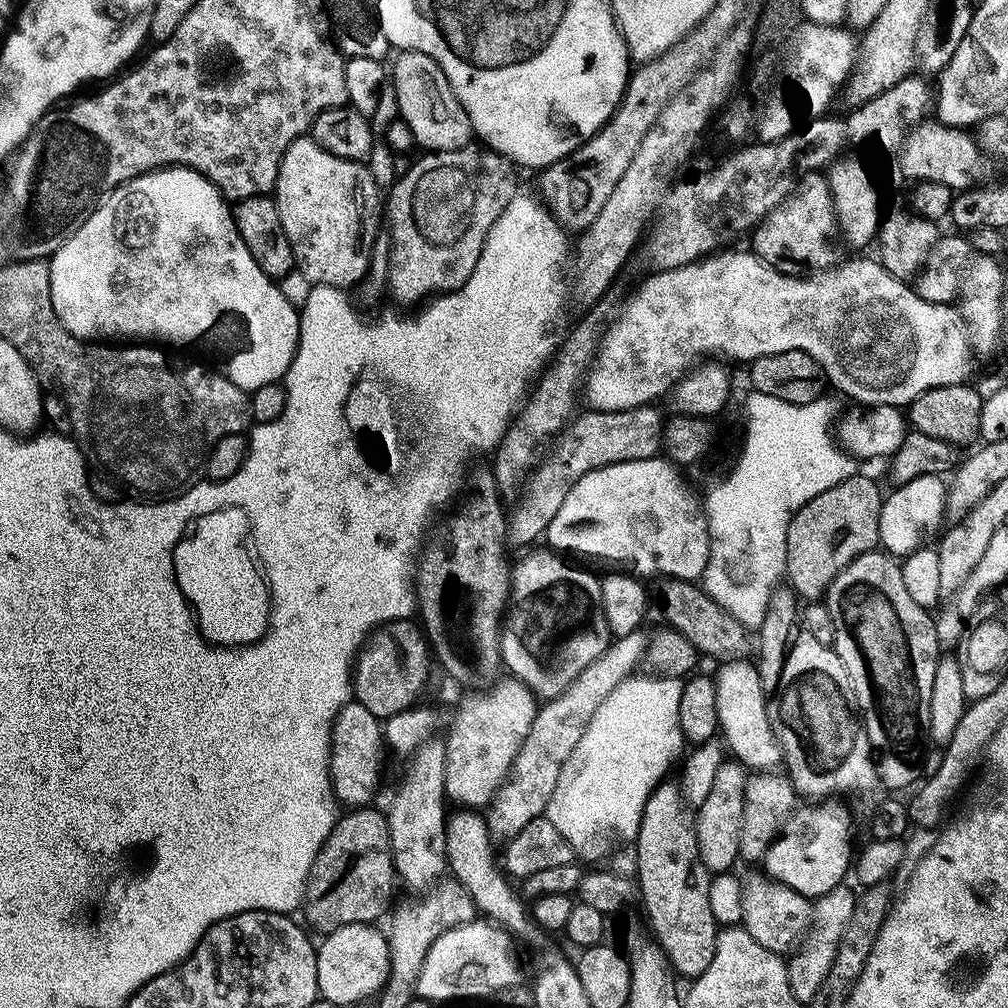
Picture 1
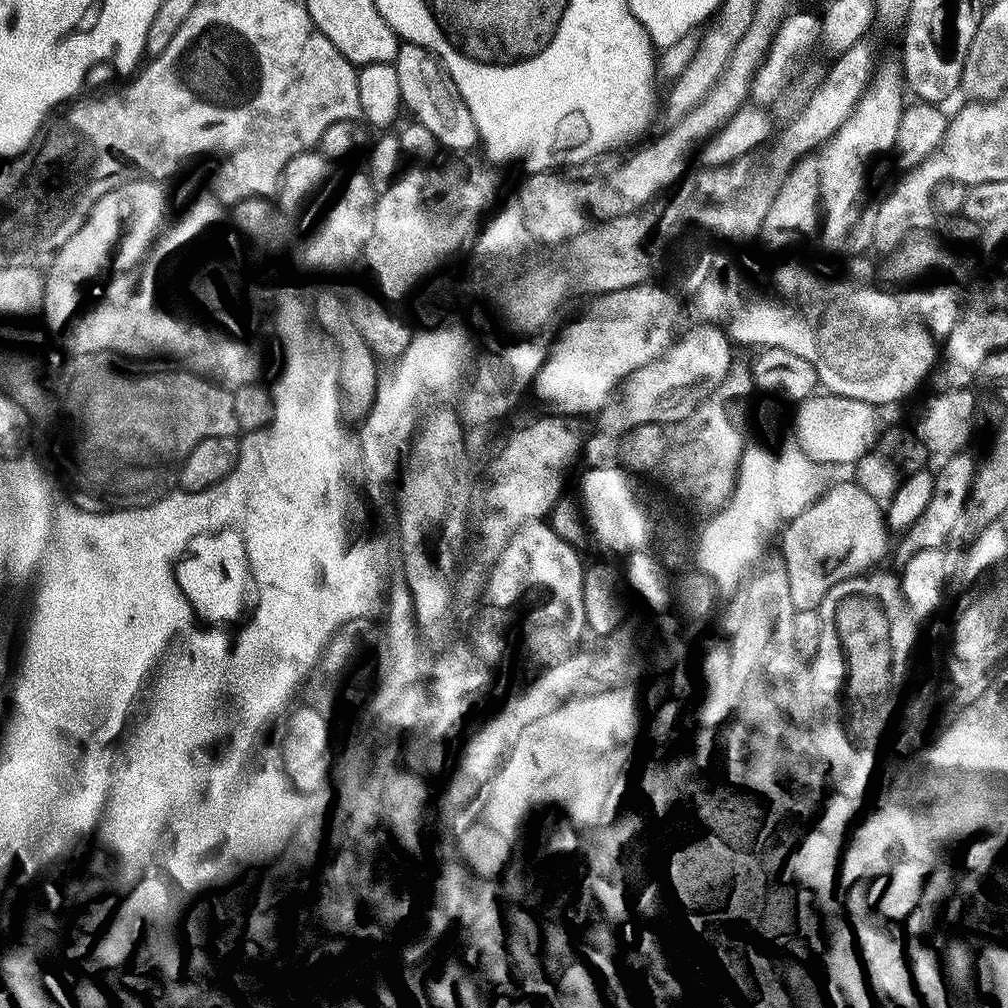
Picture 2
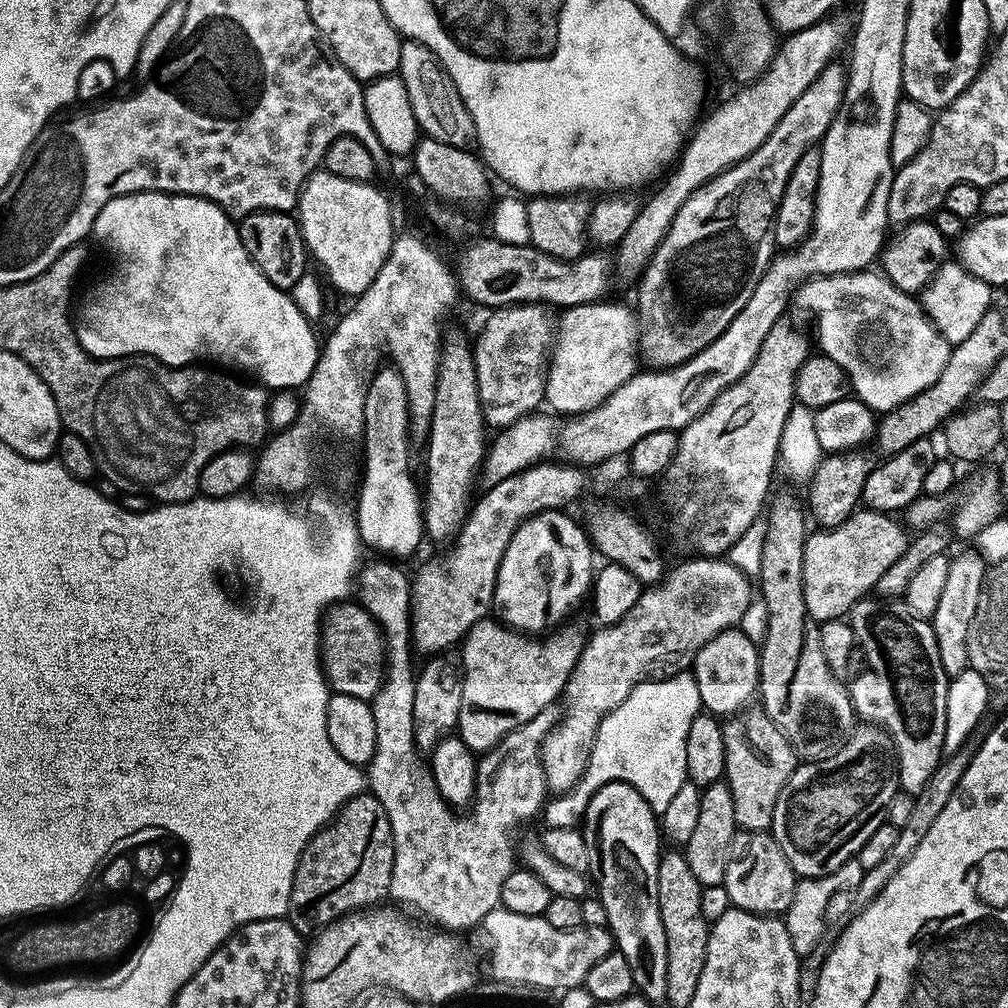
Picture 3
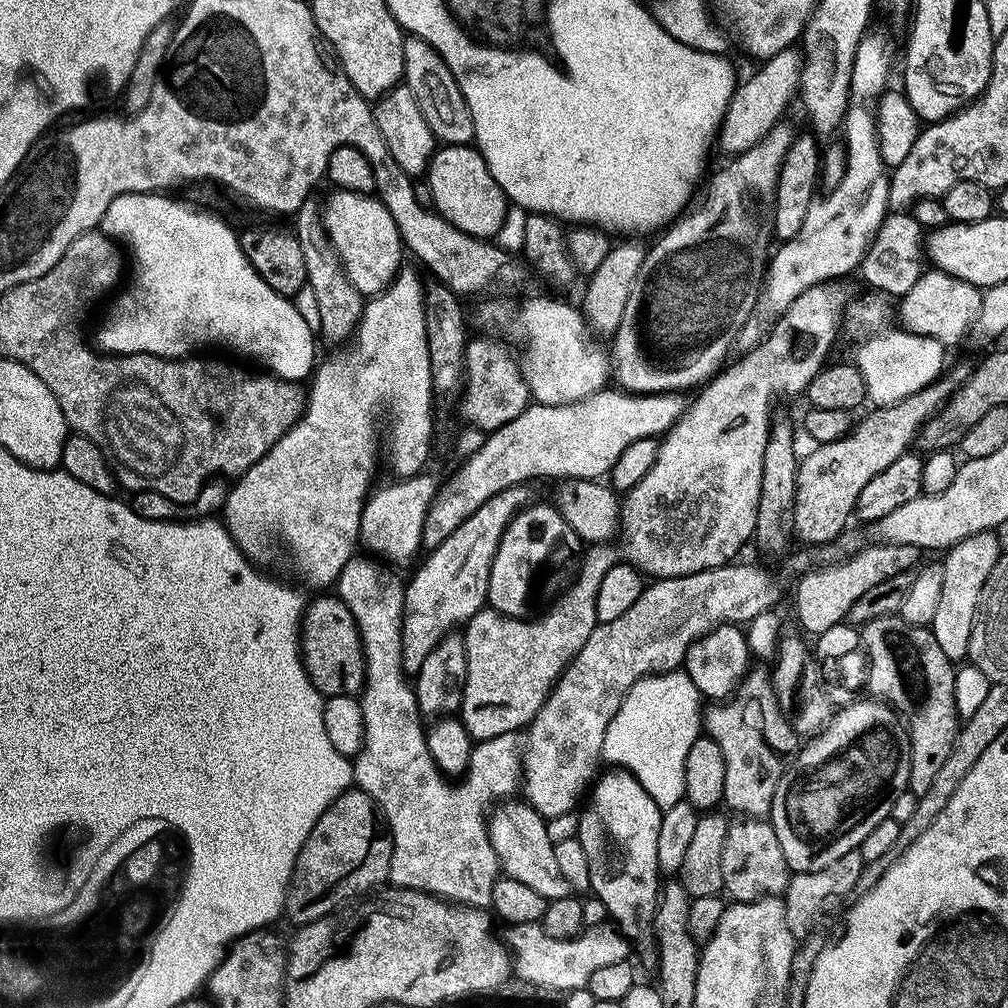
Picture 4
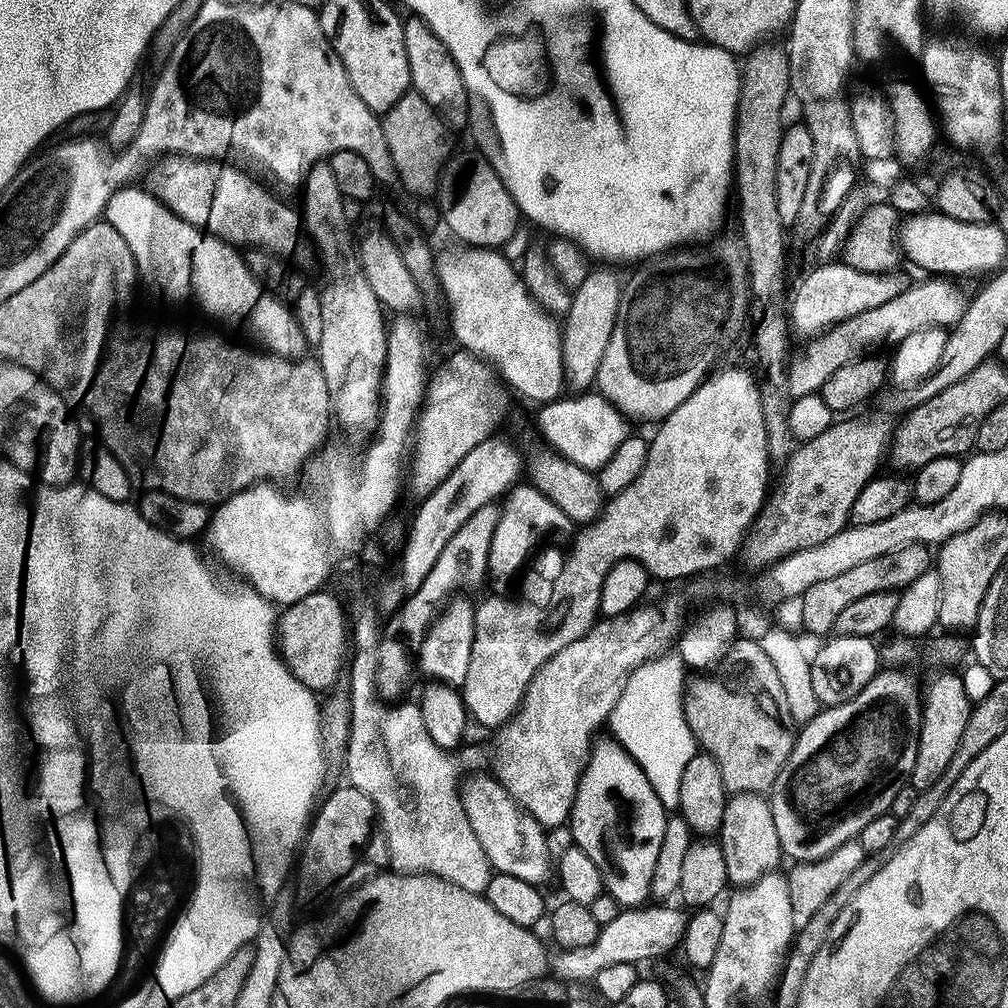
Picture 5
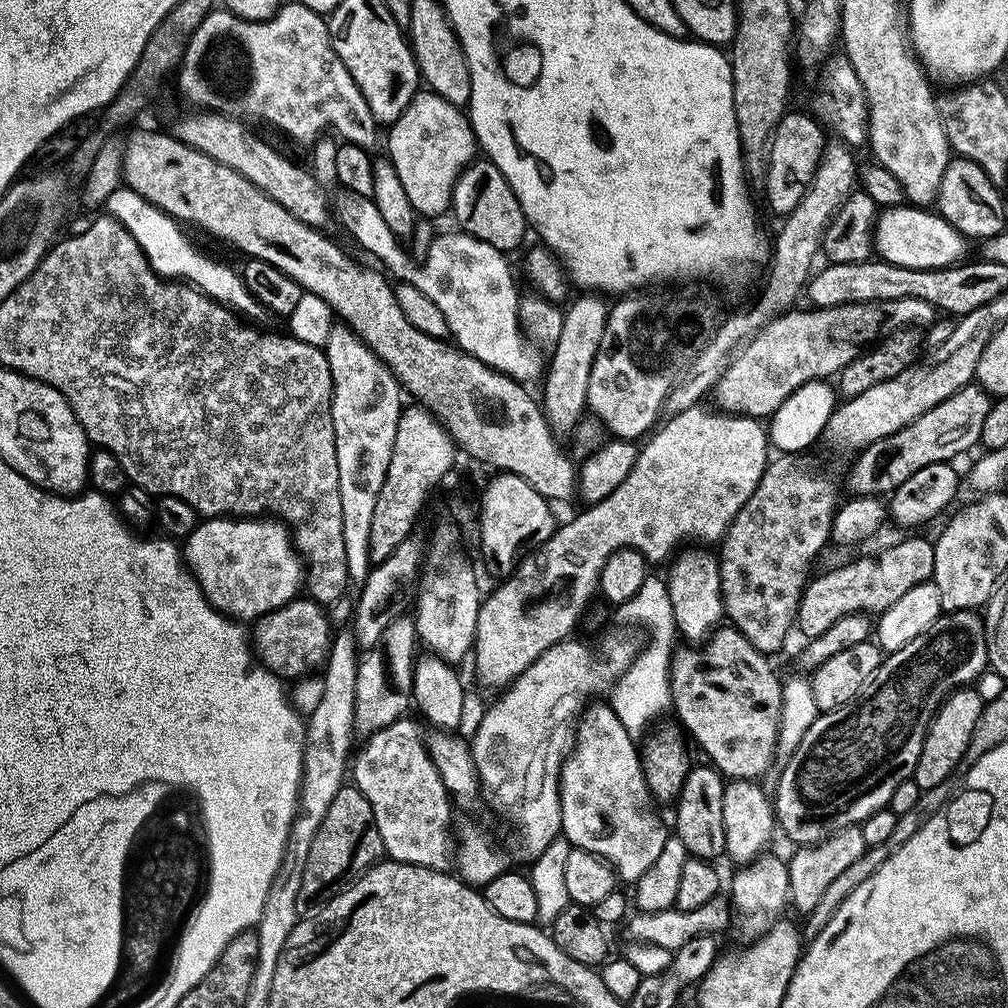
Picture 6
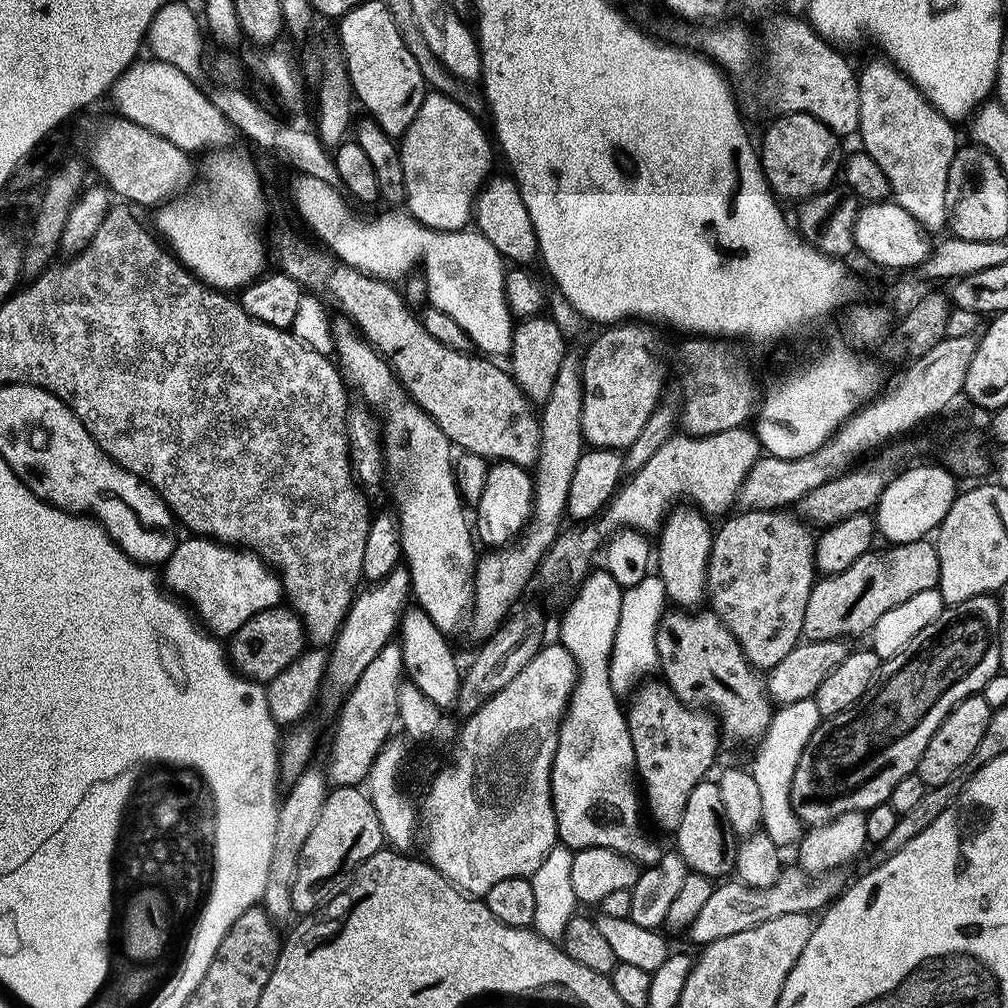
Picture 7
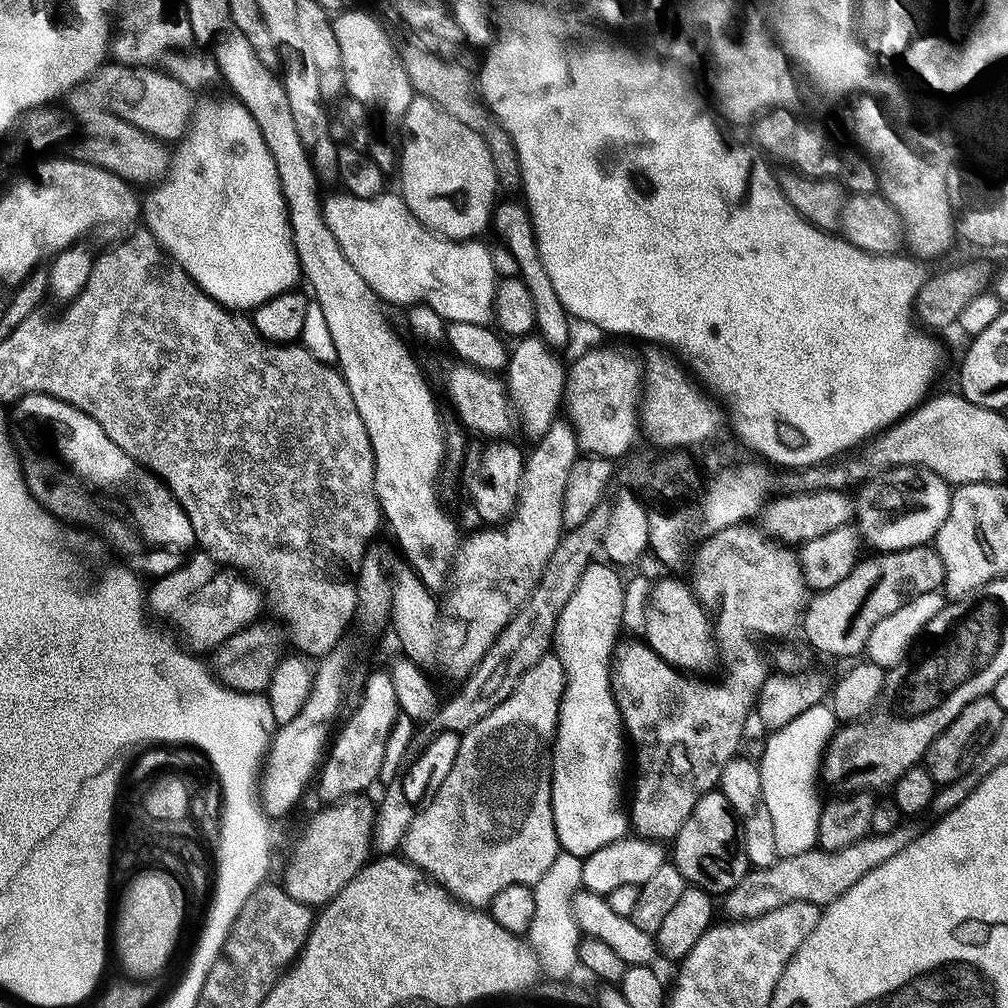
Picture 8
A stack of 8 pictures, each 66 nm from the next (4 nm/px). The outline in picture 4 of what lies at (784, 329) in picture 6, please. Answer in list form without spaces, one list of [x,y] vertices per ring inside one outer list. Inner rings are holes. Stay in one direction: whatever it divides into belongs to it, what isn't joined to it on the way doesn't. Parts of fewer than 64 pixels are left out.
[[[929,269],[920,276],[907,294],[901,297],[899,325],[907,332],[934,337],[940,344],[951,348],[968,330],[971,331],[978,310],[981,309],[982,296],[981,289],[974,287],[973,284],[964,283],[940,269]]]

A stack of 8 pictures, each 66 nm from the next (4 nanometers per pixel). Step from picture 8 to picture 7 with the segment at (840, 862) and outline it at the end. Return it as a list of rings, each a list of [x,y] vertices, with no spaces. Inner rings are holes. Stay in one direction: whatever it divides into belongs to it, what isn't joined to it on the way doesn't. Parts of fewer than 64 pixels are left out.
[[[793,866],[793,868],[785,867],[779,878],[768,888],[751,888],[749,884],[741,884],[736,878],[717,883],[713,887],[706,906],[702,906],[698,918],[694,918],[694,922],[688,925],[686,935],[697,946],[703,946],[718,938],[730,938],[730,934],[742,934],[742,930],[750,930],[782,914],[819,913],[844,891],[846,887],[844,874],[840,870],[809,874],[803,868]],[[728,882],[729,884],[724,884]]]

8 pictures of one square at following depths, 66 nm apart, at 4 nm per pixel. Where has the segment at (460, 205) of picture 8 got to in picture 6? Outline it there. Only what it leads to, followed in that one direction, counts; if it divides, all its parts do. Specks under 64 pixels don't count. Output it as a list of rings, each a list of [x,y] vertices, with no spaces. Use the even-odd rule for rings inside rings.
[[[421,90],[417,92],[415,98],[410,102],[410,106],[406,108],[402,114],[402,118],[393,123],[386,132],[386,144],[388,140],[388,152],[386,152],[387,159],[391,160],[394,170],[398,170],[398,179],[402,182],[403,188],[406,189],[406,198],[410,198],[410,202],[414,206],[414,210],[421,217],[424,216],[440,216],[444,211],[446,213],[452,208],[452,195],[455,192],[455,184],[458,182],[464,169],[477,159],[478,145],[476,142],[476,135],[472,132],[471,123],[463,111],[457,105],[446,102],[438,93],[431,90]]]

